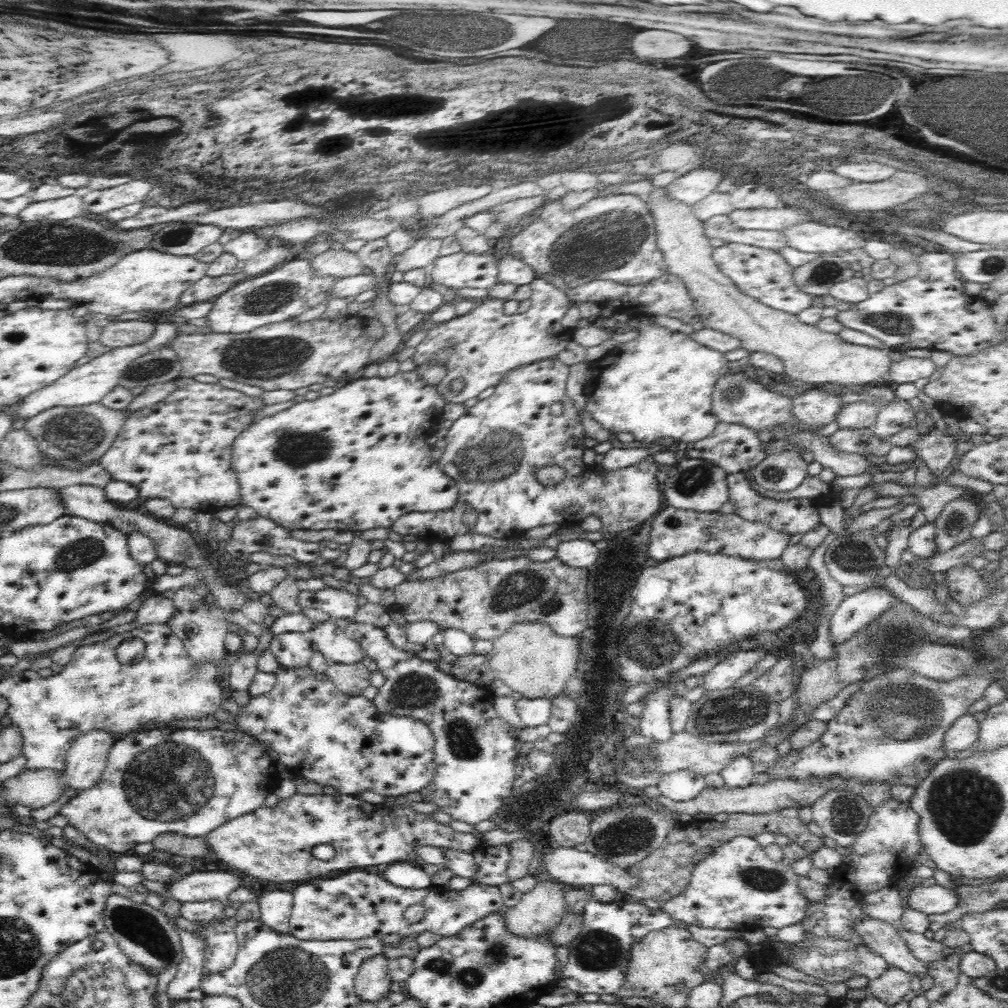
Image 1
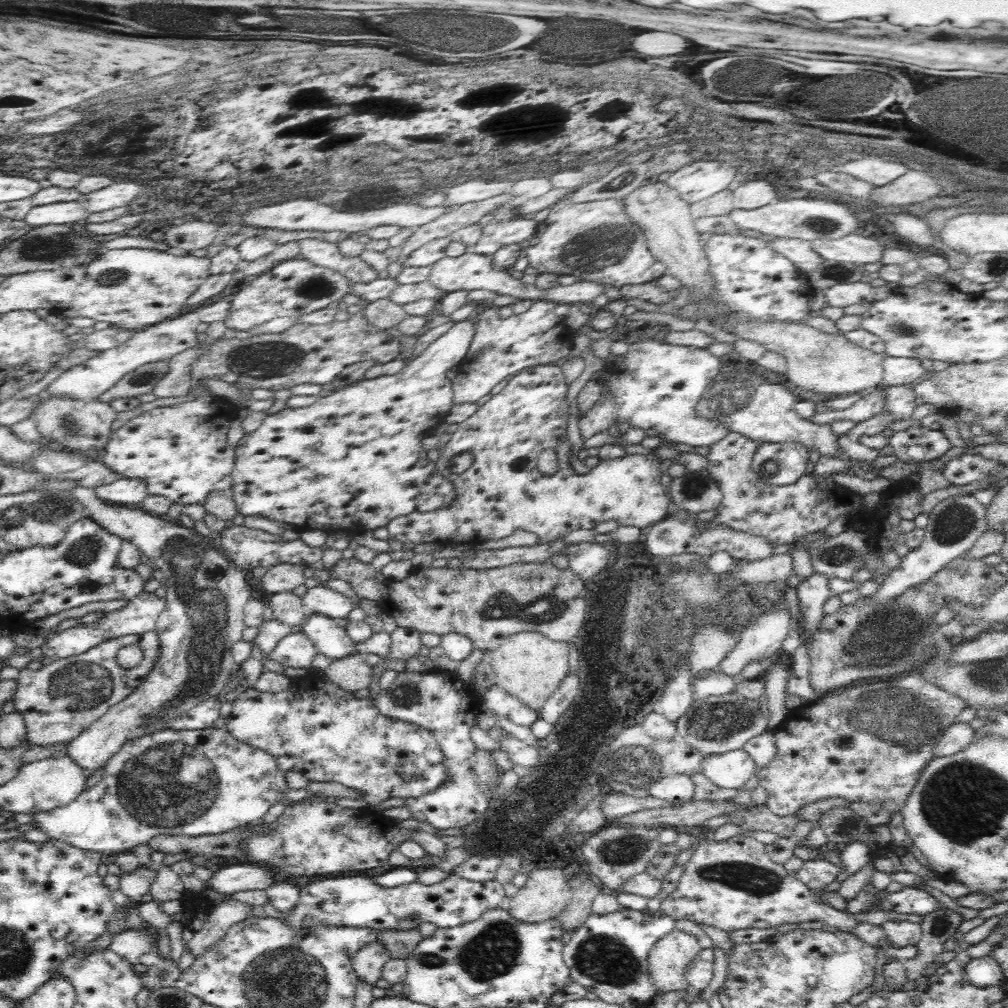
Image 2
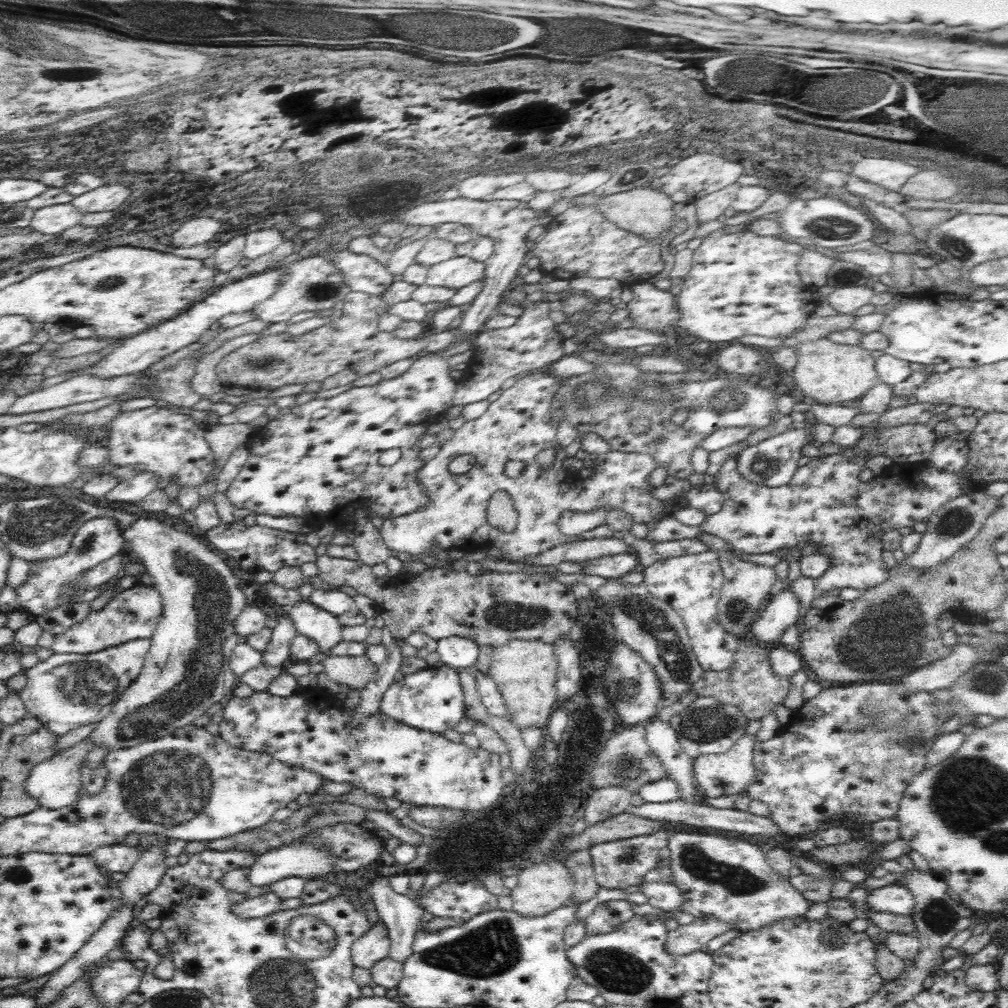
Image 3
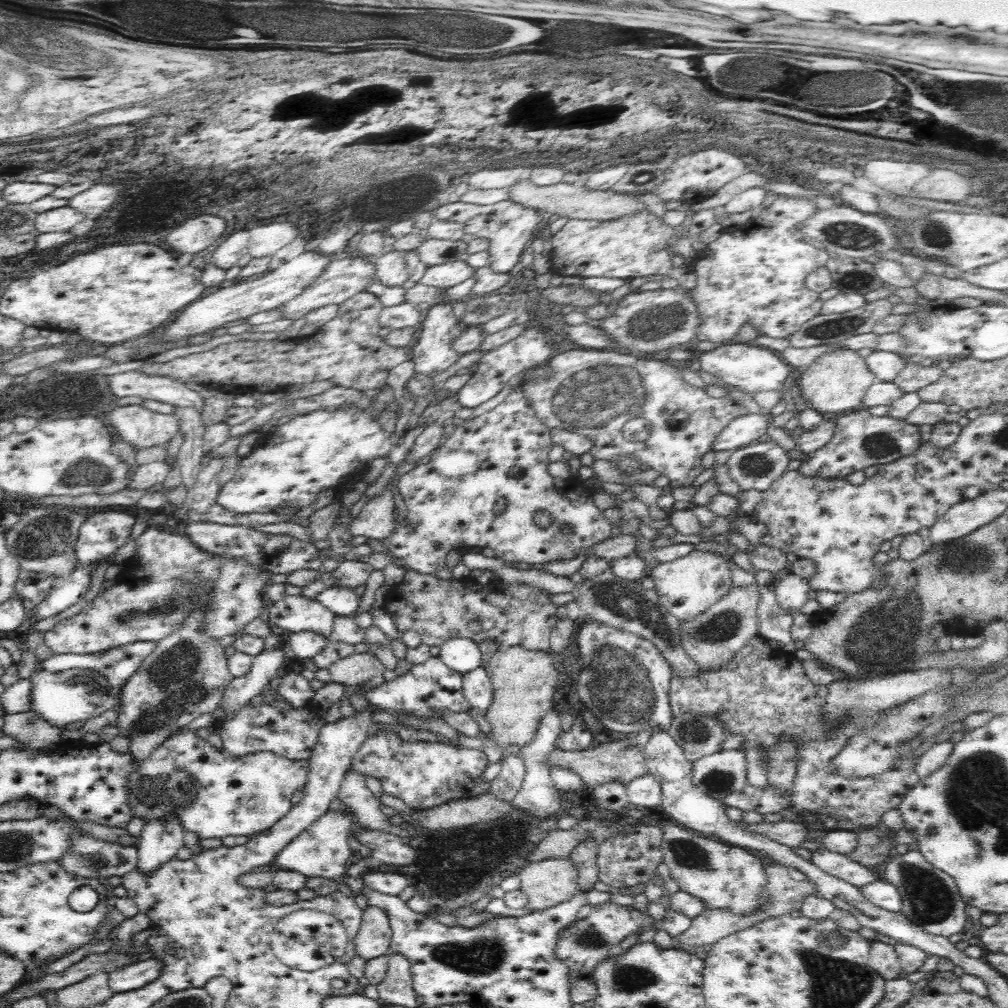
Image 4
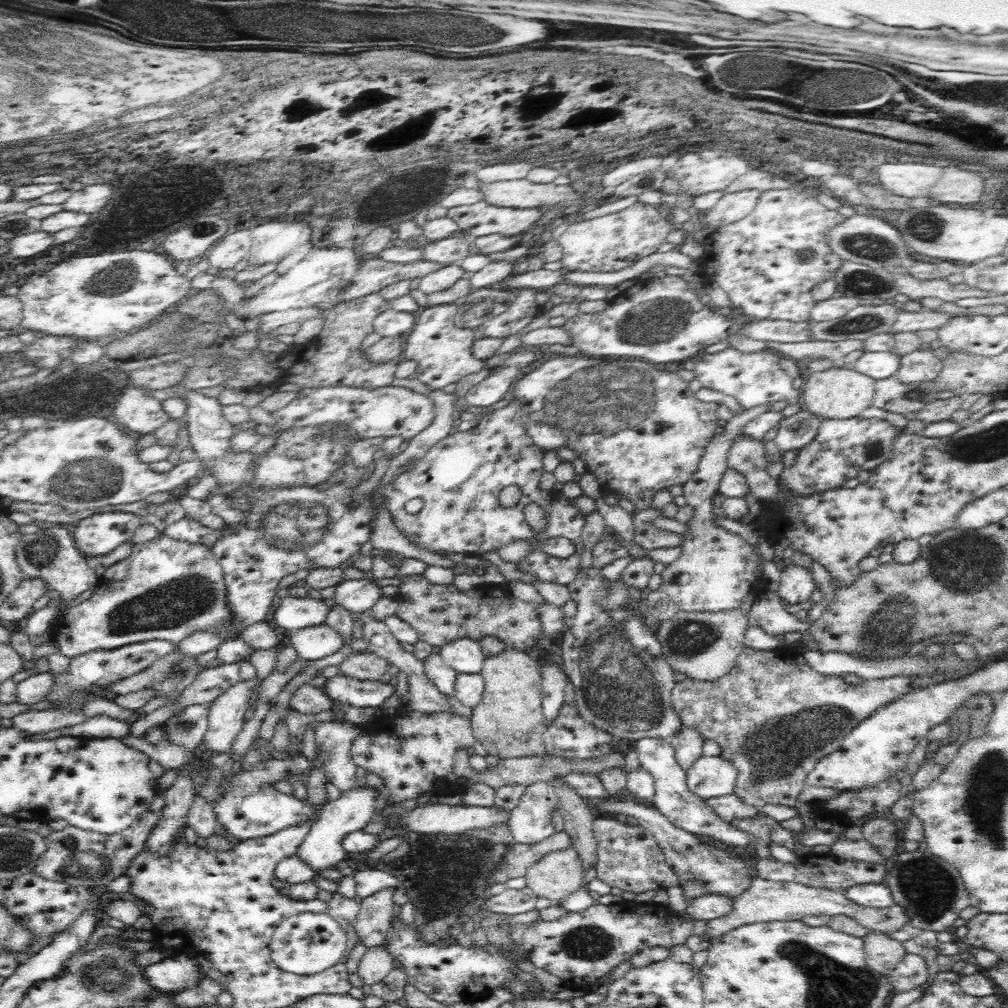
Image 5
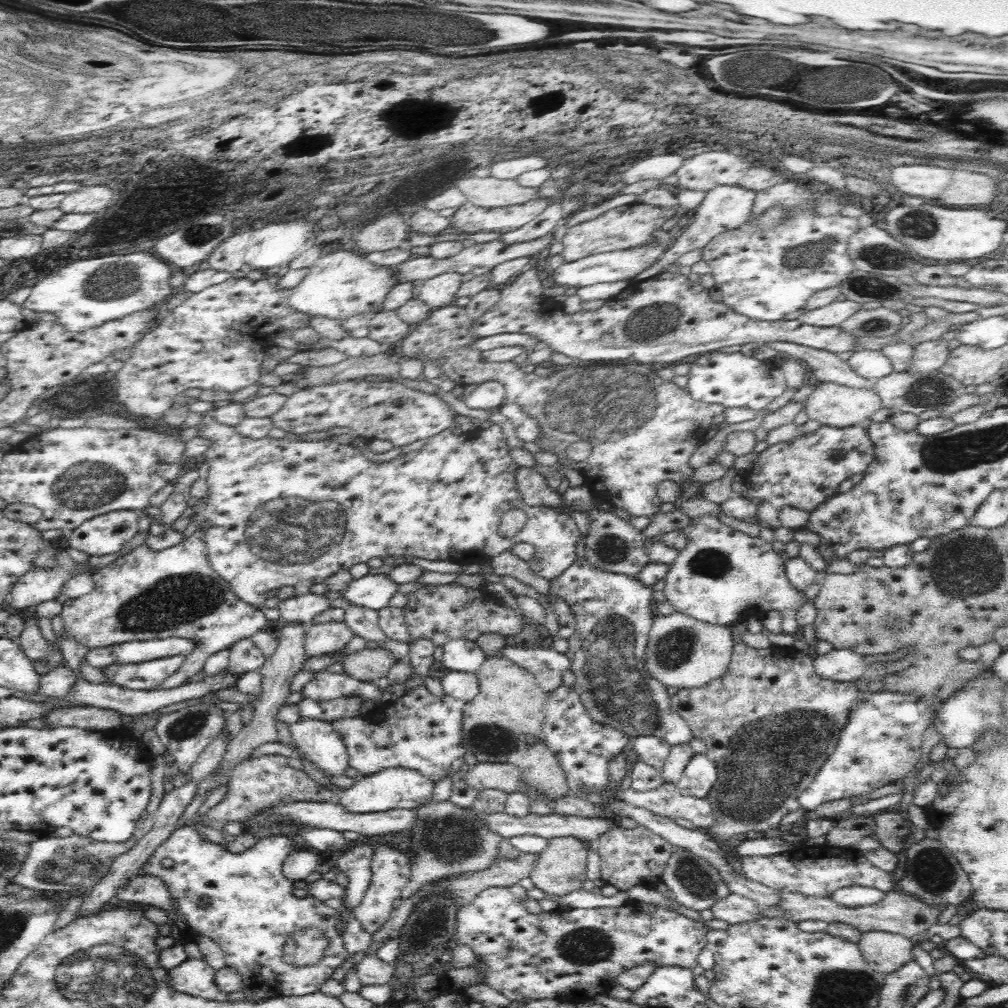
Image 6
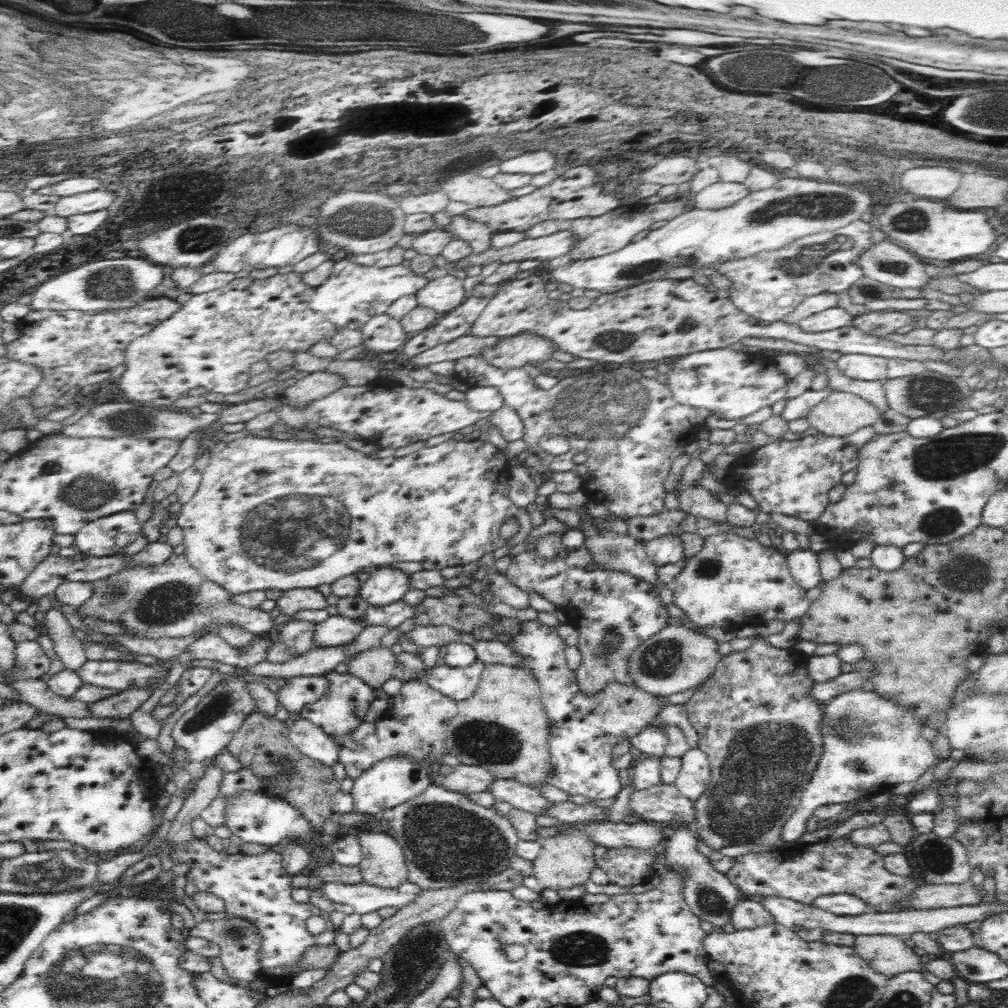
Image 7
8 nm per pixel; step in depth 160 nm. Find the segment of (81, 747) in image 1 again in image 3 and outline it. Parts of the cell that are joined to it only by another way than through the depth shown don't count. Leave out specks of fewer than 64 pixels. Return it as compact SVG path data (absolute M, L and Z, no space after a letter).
M142 517L123 530L123 537L133 542L133 556L143 560L146 580L161 594L163 613L152 635L142 670L90 737L96 747L109 748L110 751L139 746L142 742L174 734L204 716L212 705L227 701L239 682L229 663L234 647L240 642L232 622L246 606L246 597L238 588L236 567L223 561L201 537L192 537L189 533L165 526L162 521Z

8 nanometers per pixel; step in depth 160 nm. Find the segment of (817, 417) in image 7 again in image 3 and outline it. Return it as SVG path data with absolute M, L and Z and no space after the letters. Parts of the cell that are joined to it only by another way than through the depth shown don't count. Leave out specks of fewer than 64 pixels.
M824 338L814 342L800 343L795 348L798 357L797 365L794 367L795 391L810 397L817 404L832 406L832 404L856 401L880 382L876 369L874 369L875 358L870 355L869 350L861 346L836 344Z

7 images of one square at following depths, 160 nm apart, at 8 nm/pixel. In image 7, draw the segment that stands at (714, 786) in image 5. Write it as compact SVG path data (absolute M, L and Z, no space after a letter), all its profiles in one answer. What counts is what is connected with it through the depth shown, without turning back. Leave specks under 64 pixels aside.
M696 747L688 749L680 760L681 770L674 787L682 796L695 801L711 782L708 758Z

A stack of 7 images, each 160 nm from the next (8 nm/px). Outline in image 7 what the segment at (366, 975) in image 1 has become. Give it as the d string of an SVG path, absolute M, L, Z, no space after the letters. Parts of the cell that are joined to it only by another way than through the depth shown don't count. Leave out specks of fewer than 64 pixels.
M353 832L359 841L363 881L372 886L396 888L407 879L405 854L389 832Z

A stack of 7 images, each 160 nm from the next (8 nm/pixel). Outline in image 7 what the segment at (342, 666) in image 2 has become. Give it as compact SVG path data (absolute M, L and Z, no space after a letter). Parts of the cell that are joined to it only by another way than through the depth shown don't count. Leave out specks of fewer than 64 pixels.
M374 646L356 653L349 662L348 673L363 679L372 689L394 677L396 657L389 647Z

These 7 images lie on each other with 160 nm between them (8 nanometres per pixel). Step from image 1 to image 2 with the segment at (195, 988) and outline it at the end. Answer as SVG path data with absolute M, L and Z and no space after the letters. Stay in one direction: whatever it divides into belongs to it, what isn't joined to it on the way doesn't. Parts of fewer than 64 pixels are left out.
M233 898L220 902L209 913L201 929L194 931L193 938L188 942L192 956L200 956L202 950L212 946L214 942L218 942L218 938L222 938L228 928L254 916L252 914L253 908L254 906Z

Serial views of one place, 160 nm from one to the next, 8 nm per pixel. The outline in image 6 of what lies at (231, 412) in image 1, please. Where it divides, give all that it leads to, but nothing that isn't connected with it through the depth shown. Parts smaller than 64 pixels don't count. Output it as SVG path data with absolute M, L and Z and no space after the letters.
M232 276L226 282L190 296L182 304L174 304L176 308L161 319L160 326L148 331L150 334L146 332L142 340L136 342L128 360L125 360L123 368L116 374L118 402L125 406L128 414L136 418L158 420L172 406L174 398L190 388L233 393L259 383L265 351L276 346L275 339L287 336L296 329L311 326L312 316L290 307L292 289L278 288L279 281L278 276L256 281L248 280L248 277Z

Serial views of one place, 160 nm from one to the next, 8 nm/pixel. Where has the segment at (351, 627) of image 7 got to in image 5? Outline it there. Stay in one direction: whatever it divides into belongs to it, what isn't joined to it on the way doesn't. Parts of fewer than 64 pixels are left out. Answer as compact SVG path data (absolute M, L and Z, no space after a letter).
M325 622L291 631L288 634L287 640L294 645L299 658L305 661L320 660L330 656L345 644L342 635Z

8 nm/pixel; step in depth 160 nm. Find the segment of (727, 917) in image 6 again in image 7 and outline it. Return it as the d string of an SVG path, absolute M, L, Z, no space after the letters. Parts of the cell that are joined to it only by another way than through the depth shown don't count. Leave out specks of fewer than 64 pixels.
M740 897L733 908L731 926L735 930L754 930L776 923L775 918L761 905L759 899Z

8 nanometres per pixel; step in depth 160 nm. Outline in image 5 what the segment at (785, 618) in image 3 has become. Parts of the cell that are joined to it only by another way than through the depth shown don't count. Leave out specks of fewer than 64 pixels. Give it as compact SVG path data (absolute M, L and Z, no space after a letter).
M791 562L782 563L779 598L788 604L808 601L816 588L810 569L796 566Z

